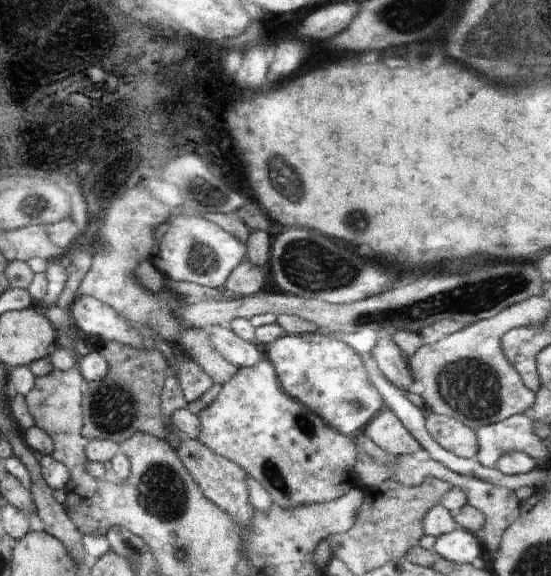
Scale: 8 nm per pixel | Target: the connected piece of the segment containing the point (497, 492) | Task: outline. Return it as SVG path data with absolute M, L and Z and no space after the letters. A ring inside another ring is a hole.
M429 461L429 475L433 475L433 478L438 480L443 479L452 486L459 486L464 489L466 493L468 504L476 507L485 514L485 523L481 528L481 531L475 532L474 535L477 537L478 541L485 543L491 551L495 551L499 547L502 535L507 527L513 523L520 514L520 501L515 496L515 492L504 487L497 487L496 485L481 481L477 478L470 478L467 476L462 476L449 469L445 469L441 463L435 463L435 461Z

